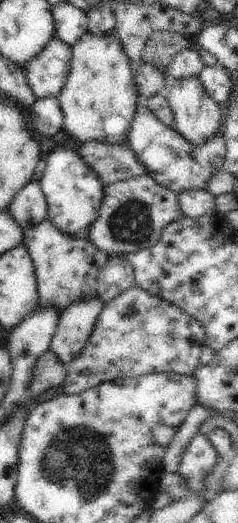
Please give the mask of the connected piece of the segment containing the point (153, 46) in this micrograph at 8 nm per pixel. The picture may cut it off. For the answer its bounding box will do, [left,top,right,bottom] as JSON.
[144,30,193,69]

